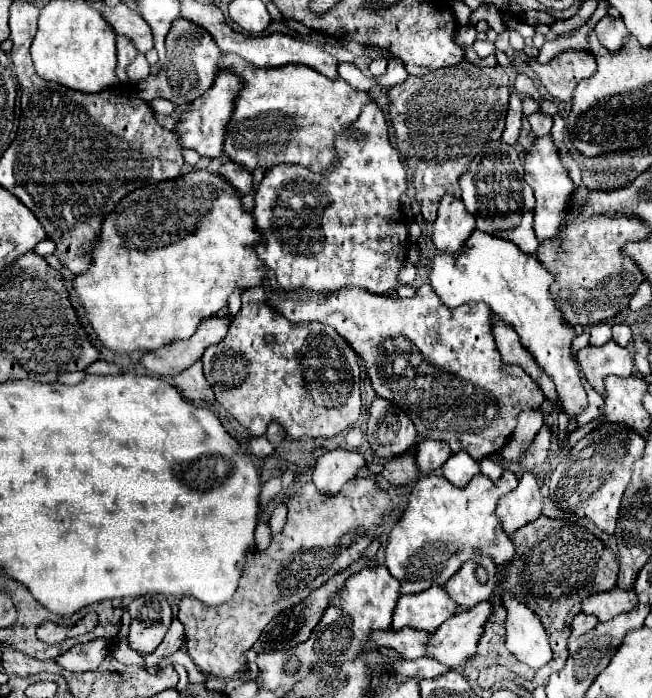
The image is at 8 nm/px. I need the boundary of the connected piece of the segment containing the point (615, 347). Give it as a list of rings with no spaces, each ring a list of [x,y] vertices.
[[[608,341],[600,347],[588,345],[576,353],[576,359],[586,375],[586,381],[602,397],[606,397],[604,379],[608,375],[616,375],[624,379],[630,377],[634,371],[634,359],[630,349],[618,345],[616,341]]]

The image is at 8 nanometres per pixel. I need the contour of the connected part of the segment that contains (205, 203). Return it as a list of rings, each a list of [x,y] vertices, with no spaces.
[[[206,169],[190,171],[186,175],[180,175],[174,181],[154,183],[150,187],[142,187],[142,189],[136,189],[130,195],[126,195],[118,203],[118,207],[106,217],[106,221],[102,225],[100,241],[92,253],[92,267],[86,273],[74,277],[74,287],[76,287],[78,297],[82,299],[82,307],[86,311],[86,317],[90,319],[90,323],[92,323],[94,331],[98,333],[98,339],[102,341],[104,347],[114,349],[118,353],[132,353],[134,349],[136,351],[154,351],[174,339],[186,339],[186,337],[194,335],[200,321],[206,321],[206,319],[218,315],[228,305],[228,297],[234,291],[238,291],[238,289],[248,291],[252,287],[262,287],[262,283],[268,279],[266,267],[256,253],[256,245],[262,243],[262,239],[264,239],[264,233],[256,227],[252,213],[242,207],[242,195],[238,195],[238,191],[228,183],[228,179],[224,179],[224,175],[220,175],[220,173],[214,175]]]

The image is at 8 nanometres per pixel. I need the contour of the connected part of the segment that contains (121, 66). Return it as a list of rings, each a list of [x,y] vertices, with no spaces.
[[[118,35],[116,37],[116,49],[118,49],[118,71],[116,71],[118,79],[124,81],[124,83],[128,83],[128,79],[126,79],[126,67],[134,61],[138,49],[134,47],[134,43],[126,35]]]

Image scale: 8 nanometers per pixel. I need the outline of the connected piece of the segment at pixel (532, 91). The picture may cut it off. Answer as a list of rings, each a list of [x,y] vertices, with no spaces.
[[[518,74],[515,82],[514,87],[516,88],[518,93],[527,94],[528,96],[532,97],[537,103],[541,101],[541,95],[538,89],[535,87],[533,81],[525,74]]]

